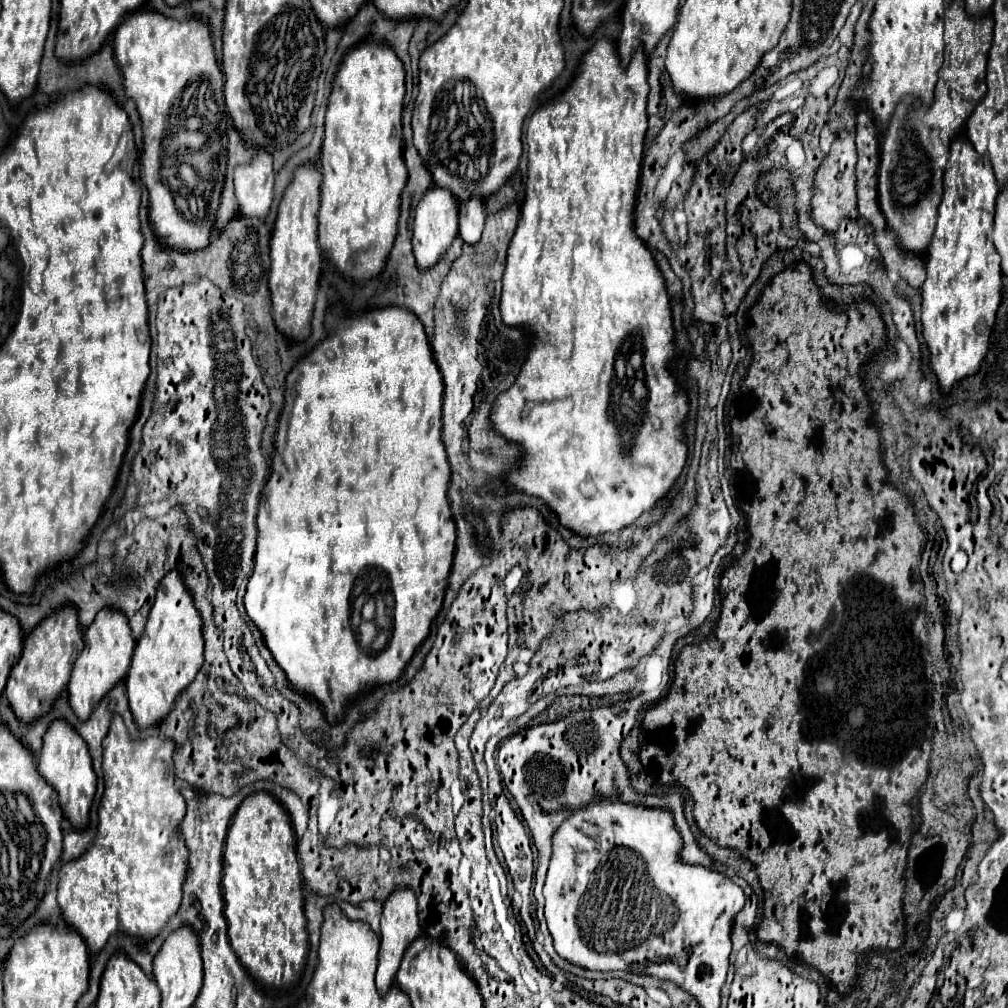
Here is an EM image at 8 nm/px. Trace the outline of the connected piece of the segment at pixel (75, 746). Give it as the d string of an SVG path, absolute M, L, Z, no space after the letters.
M54 720L48 726L48 730L44 734L42 754L38 760L38 772L58 792L60 806L62 806L66 820L74 828L84 828L88 824L90 804L96 794L96 774L92 770L92 760L90 760L90 752L86 748L86 742L66 720Z

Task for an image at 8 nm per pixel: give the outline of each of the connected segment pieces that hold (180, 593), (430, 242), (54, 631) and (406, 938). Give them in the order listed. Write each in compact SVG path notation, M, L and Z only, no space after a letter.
M170 572L158 586L146 628L142 632L142 640L136 642L132 664L124 680L136 726L148 728L152 724L158 724L172 710L176 696L184 688L188 688L194 676L200 672L204 660L202 654L204 654L202 618L194 608L192 592L186 586L182 574Z
M430 186L426 190L426 194L422 196L422 200L418 202L416 210L414 210L414 256L418 260L420 268L430 268L434 266L440 256L450 248L452 240L458 234L458 200L454 200L454 196L450 196L450 190L446 188L438 188L438 186Z
M62 606L56 614L44 618L24 640L24 650L18 664L12 668L6 684L6 698L22 722L32 722L44 716L52 702L66 692L74 660L84 648L82 630L74 606Z
M396 888L388 900L382 906L382 920L380 920L380 952L378 952L378 970L376 970L376 988L378 992L386 992L394 984L396 970L400 966L402 954L408 948L408 944L420 934L418 924L418 904L414 890L410 888Z

